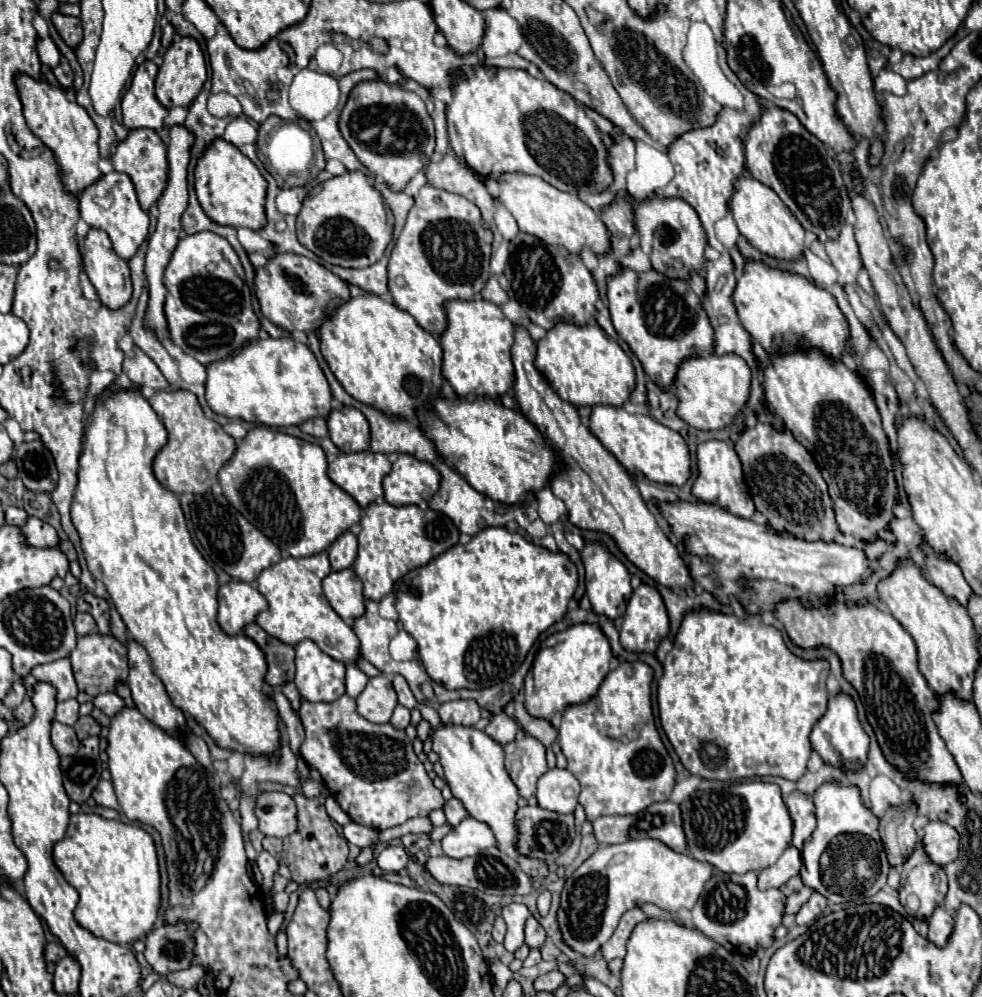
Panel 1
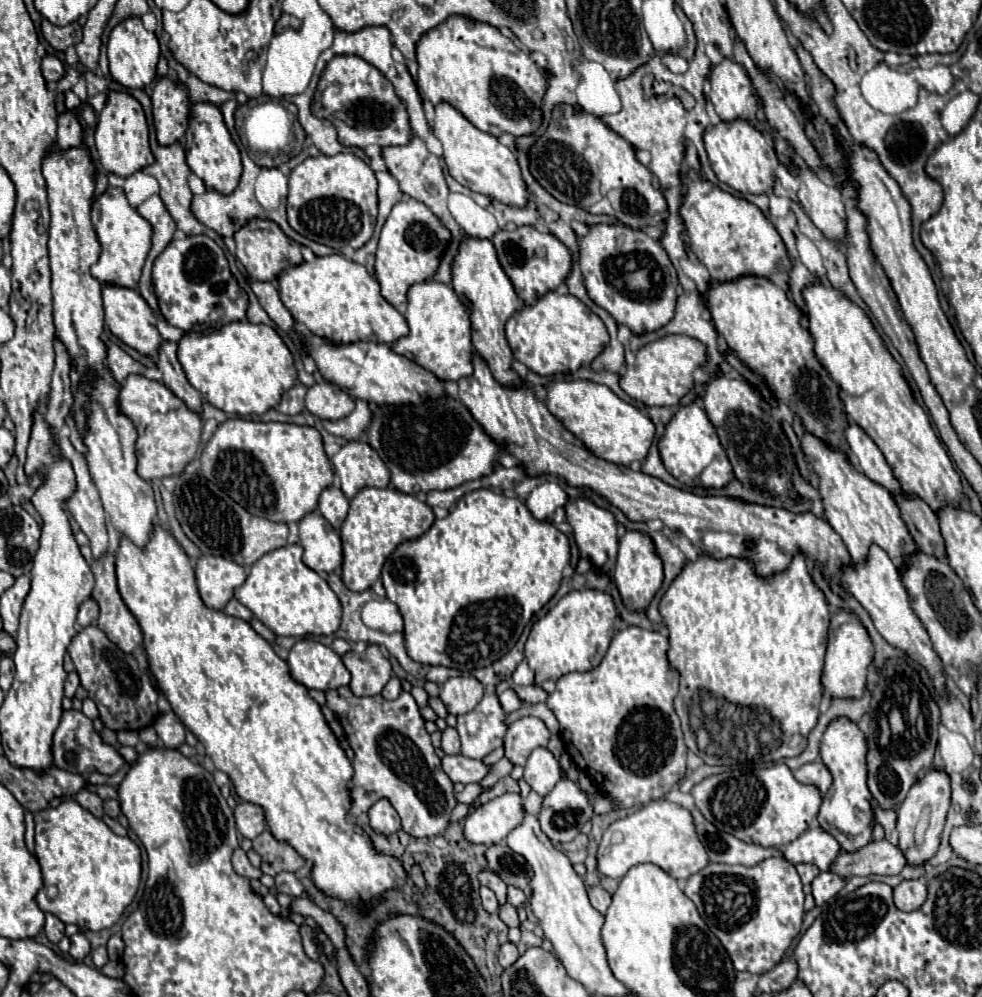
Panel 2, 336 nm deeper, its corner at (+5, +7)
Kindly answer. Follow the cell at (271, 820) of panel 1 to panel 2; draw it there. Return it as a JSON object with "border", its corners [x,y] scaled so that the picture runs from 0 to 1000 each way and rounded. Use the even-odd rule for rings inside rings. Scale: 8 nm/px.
{"border":[[[244,804],[238,812],[238,818],[240,818],[242,835],[248,841],[259,843],[263,837],[267,837],[271,832],[271,818],[269,818],[269,812],[263,806]]]}

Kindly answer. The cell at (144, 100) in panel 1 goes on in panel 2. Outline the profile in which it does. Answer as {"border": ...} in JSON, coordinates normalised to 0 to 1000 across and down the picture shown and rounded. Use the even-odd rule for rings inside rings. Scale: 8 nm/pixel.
{"border":[[[132,18],[126,20],[124,24],[120,24],[114,32],[112,32],[112,40],[110,40],[110,60],[112,60],[112,74],[114,78],[124,84],[126,88],[132,90],[147,90],[149,86],[153,86],[159,78],[159,64],[163,58],[163,48],[161,48],[161,40],[157,36],[157,32],[151,32],[145,26],[143,18]]]}

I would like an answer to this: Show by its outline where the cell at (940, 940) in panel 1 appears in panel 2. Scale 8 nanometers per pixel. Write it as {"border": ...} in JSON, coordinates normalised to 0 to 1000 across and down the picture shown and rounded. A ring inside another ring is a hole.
{"border":[[[921,883],[910,891],[910,907],[919,915],[935,913],[943,905],[943,899],[945,899],[943,887],[939,887],[937,883]]]}

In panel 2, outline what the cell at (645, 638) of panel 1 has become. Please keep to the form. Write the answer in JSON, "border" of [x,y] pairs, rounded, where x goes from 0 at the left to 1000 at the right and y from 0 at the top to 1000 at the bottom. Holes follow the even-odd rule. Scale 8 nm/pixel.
{"border":[[[637,532],[635,540],[631,542],[629,562],[627,562],[627,568],[625,568],[625,584],[629,588],[629,594],[631,594],[633,604],[635,604],[640,614],[650,614],[650,612],[660,610],[666,596],[674,588],[674,564],[666,556],[666,546],[660,538],[652,536],[652,534]]]}

